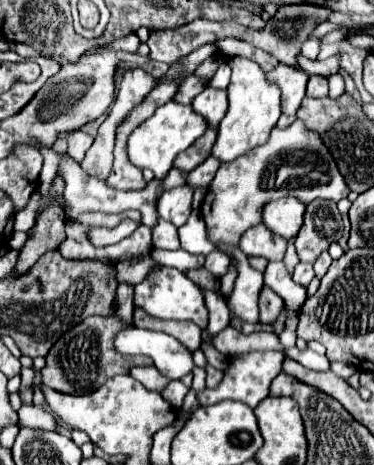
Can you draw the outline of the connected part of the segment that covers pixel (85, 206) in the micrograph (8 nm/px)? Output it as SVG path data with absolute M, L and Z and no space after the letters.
M61 156L59 160L59 166L57 166L57 172L59 176L63 178L65 182L65 200L69 204L69 210L65 214L65 220L67 222L75 222L75 218L83 212L103 212L103 214L113 214L113 212L123 212L123 210L139 210L143 214L143 224L145 226L155 226L157 224L157 212L155 212L155 194L159 190L159 186L163 190L169 190L173 186L183 186L185 184L185 176L177 170L177 168L171 168L167 178L163 182L157 182L157 180L151 180L149 186L145 190L139 190L139 192L123 192L123 190L111 190L105 182L89 176L83 172L83 168L71 160L69 156Z

